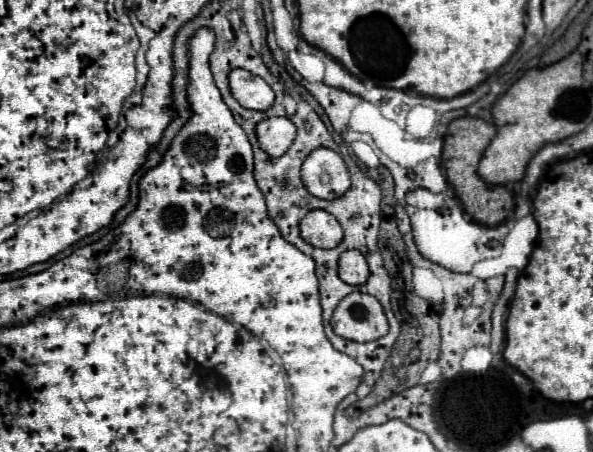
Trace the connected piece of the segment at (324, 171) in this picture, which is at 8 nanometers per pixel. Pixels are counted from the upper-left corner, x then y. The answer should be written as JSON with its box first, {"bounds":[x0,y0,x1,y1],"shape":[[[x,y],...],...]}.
{"bounds":[302,147,352,201],"shape":[[[318,147],[306,157],[302,165],[302,181],[308,193],[328,201],[342,197],[352,187],[344,159],[326,147]]]}

